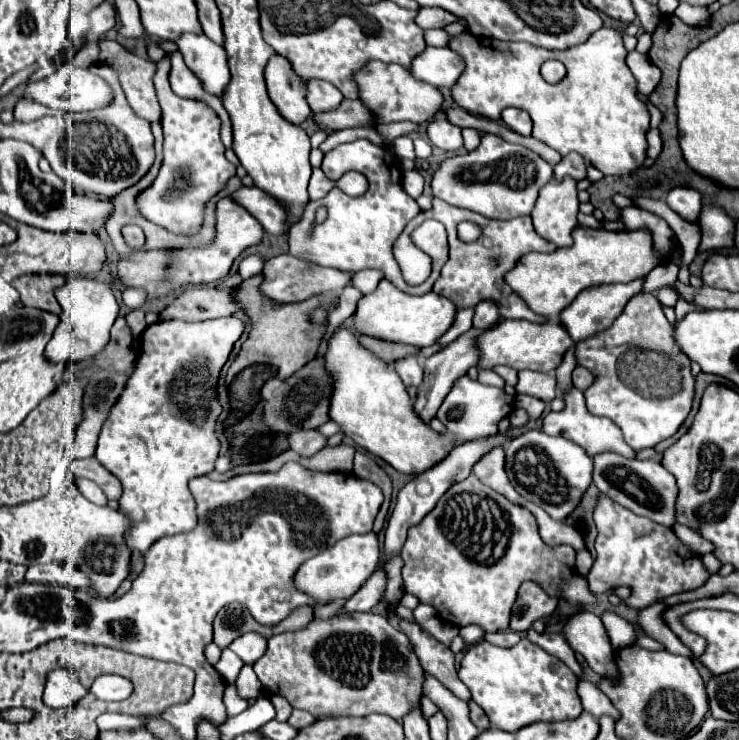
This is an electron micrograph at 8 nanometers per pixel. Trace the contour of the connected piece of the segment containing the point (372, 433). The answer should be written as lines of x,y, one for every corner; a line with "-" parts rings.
337,328
335,332
327,332
323,338
323,344
327,346
325,352
325,368
327,374
333,380
333,390
331,390
331,408
329,408
329,418
341,426
341,432
349,436
355,444
371,452
373,456
383,458
387,464
391,464
395,470
405,472
405,474
419,474
437,464
447,456
447,452
455,446
455,436
453,434
437,434
425,424
411,408
409,394
405,390
405,384
401,382
399,374
395,370
389,372
389,366
383,364
373,352
367,352
361,344
359,338
347,330
347,328

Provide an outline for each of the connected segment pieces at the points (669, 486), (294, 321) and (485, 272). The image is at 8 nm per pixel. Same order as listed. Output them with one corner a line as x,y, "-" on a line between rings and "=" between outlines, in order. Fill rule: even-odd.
601,452
593,456
593,484
599,488
601,494
609,496
617,504
629,508
637,516
651,518
657,524
673,526
675,524
675,498
677,498
677,484
673,474
669,474
659,462
655,460
637,460
637,458
623,458
615,452
=
259,274
251,276
251,278
243,280
233,292
235,300
239,300
239,310
251,320
251,332
249,332
247,342
235,356
227,374
235,376
239,370
253,366
253,364
271,364
271,366
277,366
277,376
281,380
285,380
285,378
291,378
299,368
303,368
303,364
313,360
315,352
321,344
325,328
311,324
309,312
321,304
335,302
337,294
317,294
317,296
311,296
311,298
307,298
303,302
295,302
295,304
275,304
275,322
273,322
273,302
263,300
263,296
259,294
259,282
261,282
-
289,312
291,312
291,322
289,322
=
433,200
431,210
427,212
419,212
407,226
405,230
399,234
399,238
393,244
393,250
399,250
399,246
405,246
405,238
407,234
411,234
423,220
427,218
435,218
439,220
449,236
449,260
441,270
439,280
433,286
433,292
449,298
455,308
475,308
475,304
479,304
481,300
493,300
499,308
499,316
503,320
529,320
535,324
543,324
549,318
543,316
535,316
535,312
531,312
527,308
527,304
503,282
503,274
507,270
511,270
515,266
515,262
527,254
527,252
553,252
555,244
543,240
531,224
531,216
519,216
513,220
491,220
485,216
479,216
475,212
467,212
461,208
453,208
443,200
-
461,220
469,220
473,224
477,224
481,228
481,236
475,242
463,242
457,236
457,224

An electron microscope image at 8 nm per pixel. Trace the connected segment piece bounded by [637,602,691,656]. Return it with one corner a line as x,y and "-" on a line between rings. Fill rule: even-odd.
657,602
657,604
651,604
651,606
643,608
643,610
639,610
639,616
637,616
639,628
641,628
647,636
659,640
659,642
665,646
665,650
669,650
669,652
673,652
673,654
691,656
691,650
685,648
685,644
681,644
681,640
679,640
679,638
669,630
669,626
663,622
663,610
665,610
665,608
667,608
665,604

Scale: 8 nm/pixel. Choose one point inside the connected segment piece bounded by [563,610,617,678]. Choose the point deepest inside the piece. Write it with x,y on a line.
584,632

